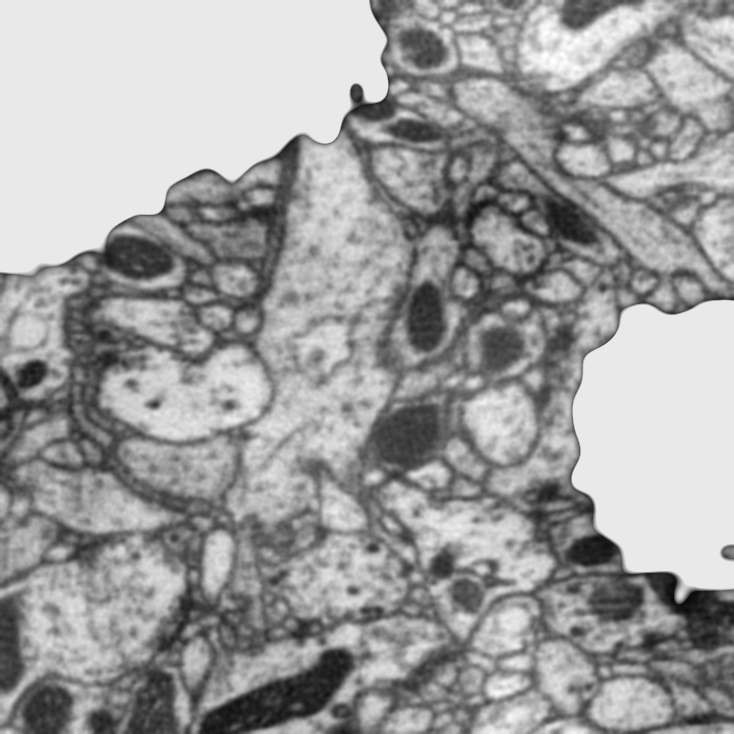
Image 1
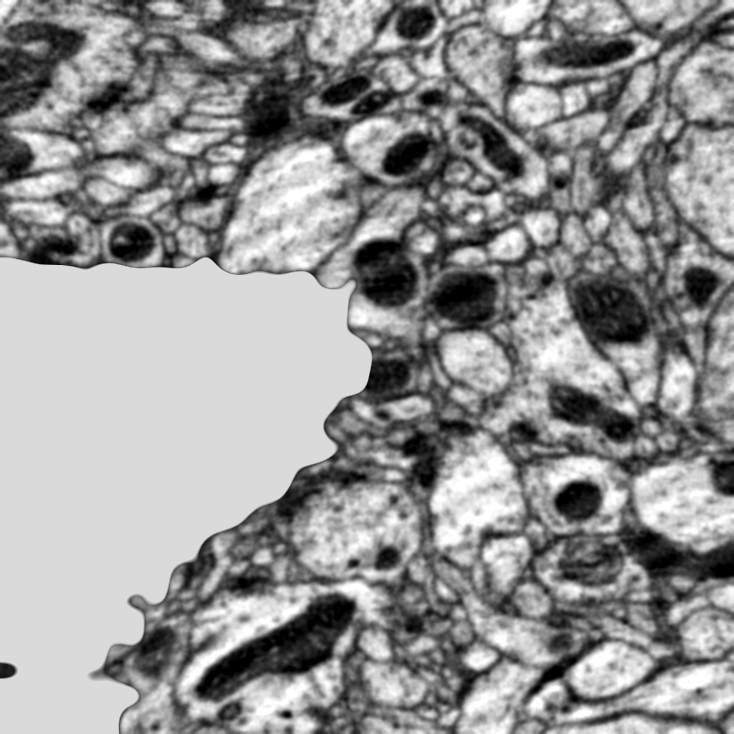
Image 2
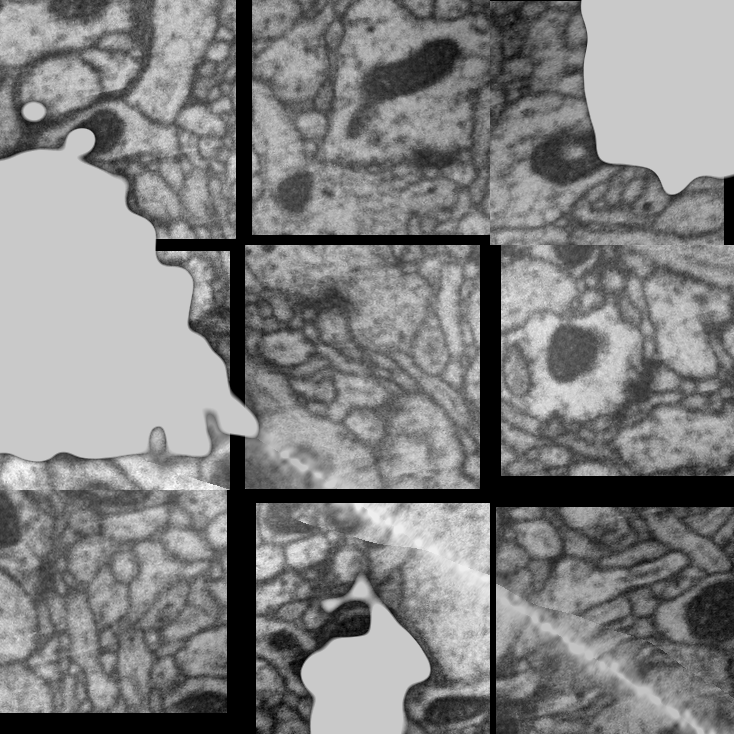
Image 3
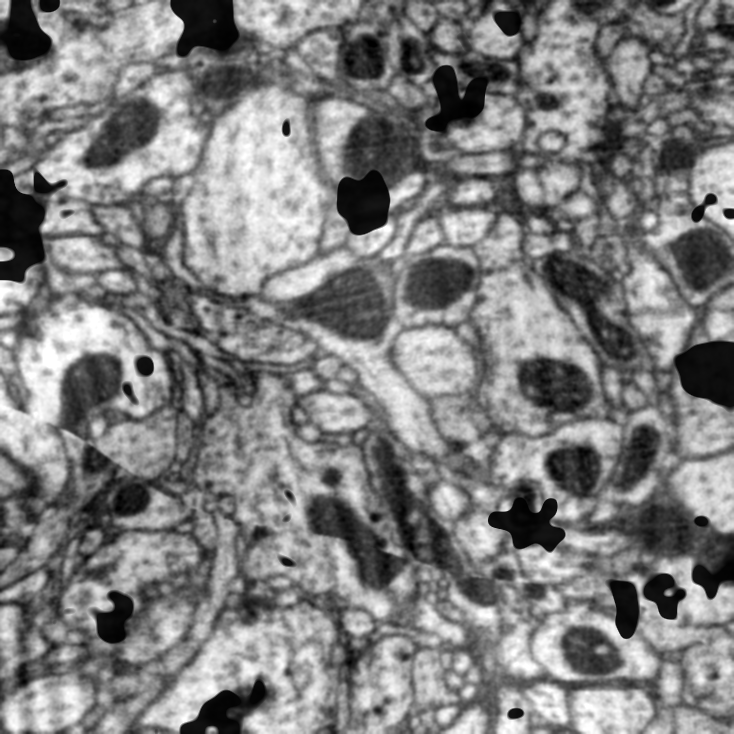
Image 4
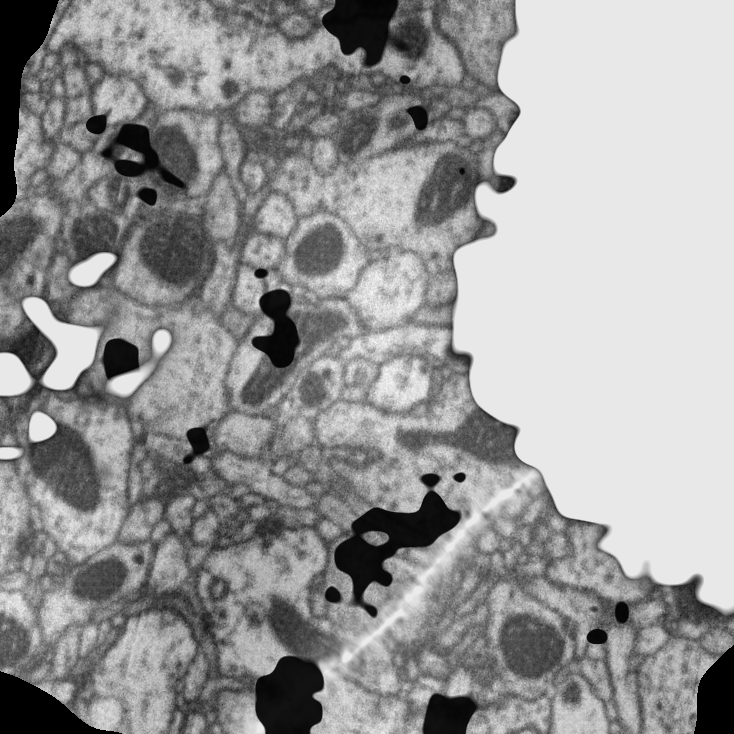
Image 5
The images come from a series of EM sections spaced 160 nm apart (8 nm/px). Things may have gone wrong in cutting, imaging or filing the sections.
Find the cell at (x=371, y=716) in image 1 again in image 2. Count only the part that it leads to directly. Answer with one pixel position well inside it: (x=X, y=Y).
(x=374, y=642)

